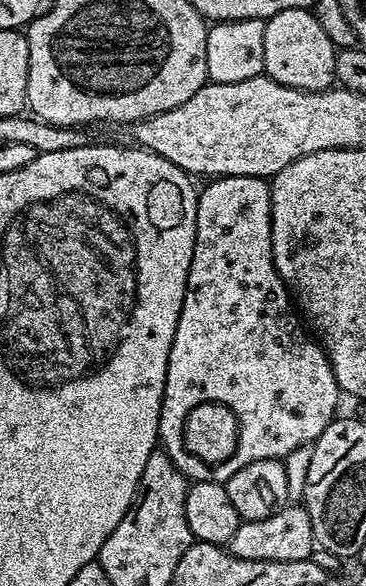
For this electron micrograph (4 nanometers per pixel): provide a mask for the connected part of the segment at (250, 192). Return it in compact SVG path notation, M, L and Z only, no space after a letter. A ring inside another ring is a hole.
M216 177L206 182L204 189L197 193L197 223L195 224L195 246L193 259L189 263L189 279L185 287L185 303L177 319L177 331L173 335L173 347L169 351L169 367L165 375L165 391L159 416L159 441L162 452L173 459L173 463L192 482L208 480L209 473L203 466L203 440L206 437L235 437L235 446L227 453L224 461L215 461L211 465L210 476L216 481L226 483L234 473L241 471L257 459L286 459L297 447L315 442L337 416L335 408L339 405L341 390L333 375L333 367L327 358L322 344L309 332L308 326L301 320L300 314L293 308L289 290L275 266L273 259L273 239L271 238L271 187L262 177Z

